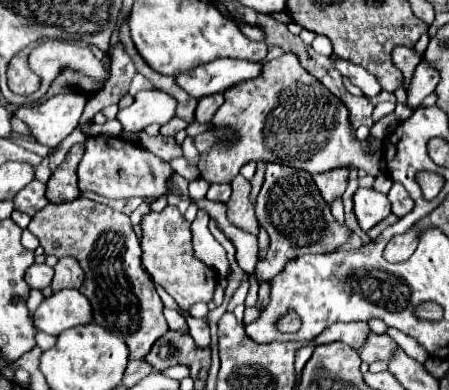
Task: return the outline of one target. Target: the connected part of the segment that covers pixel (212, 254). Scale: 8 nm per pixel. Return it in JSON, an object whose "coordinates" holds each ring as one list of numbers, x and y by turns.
{"coordinates":[[199,211,195,221,191,223,191,231,193,231,193,255,203,261,207,267,215,269,221,277,227,277,229,271,229,263,227,263,227,255,225,249,215,241,215,237,211,235,211,231,207,229,209,223,209,215,205,211]]}

